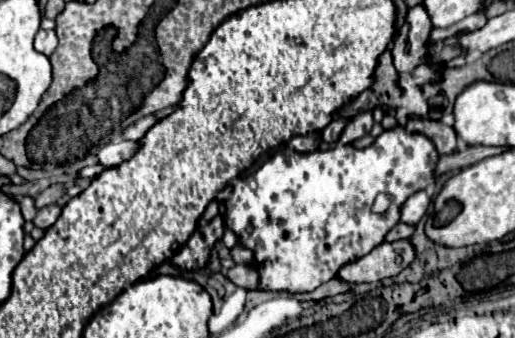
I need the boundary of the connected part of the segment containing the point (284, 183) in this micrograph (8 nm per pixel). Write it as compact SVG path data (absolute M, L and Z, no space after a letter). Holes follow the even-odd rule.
M395 127L391 131L383 131L375 143L371 147L365 147L365 149L355 149L353 145L335 145L333 149L327 149L327 151L313 151L313 153L295 153L293 149L281 149L279 153L275 153L265 165L261 165L255 173L243 177L237 187L233 189L233 193L229 195L227 199L227 215L225 215L225 225L241 239L241 245L243 247L249 247L253 253L255 253L255 265L259 269L259 281L261 281L261 287L259 289L271 289L271 291L289 291L289 293L301 293L301 291L313 291L317 289L319 285L331 281L339 267L351 263L351 261L357 261L359 257L367 255L373 247L377 247L379 243L383 243L387 231L399 223L399 211L401 211L401 205L405 203L407 197L411 197L413 193L425 189L429 183L435 181L435 173L433 173L433 167L435 167L435 161L437 161L437 153L435 153L435 147L431 145L431 141L427 141L427 137L423 137L421 133L407 133L403 127ZM379 193L387 193L393 197L393 217L379 217L377 213L371 211L373 207L373 201Z

